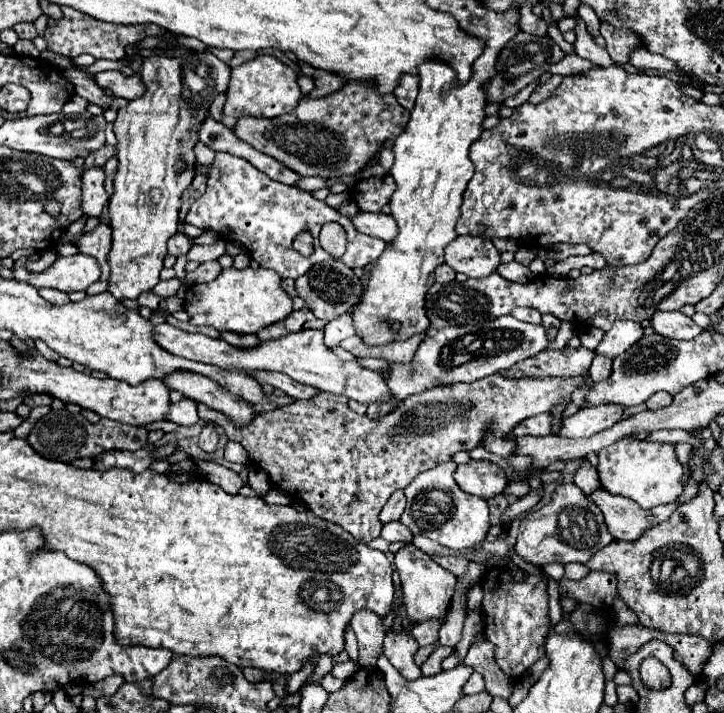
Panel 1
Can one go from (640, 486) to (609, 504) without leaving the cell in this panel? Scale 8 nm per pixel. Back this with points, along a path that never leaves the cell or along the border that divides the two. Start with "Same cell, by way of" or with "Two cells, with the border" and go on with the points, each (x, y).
Two cells, with the border (603, 487), (610, 494), (625, 496), (627, 499), (634, 500), (636, 504), (639, 504), (639, 507), (652, 509), (659, 505), (677, 502), (685, 486)

